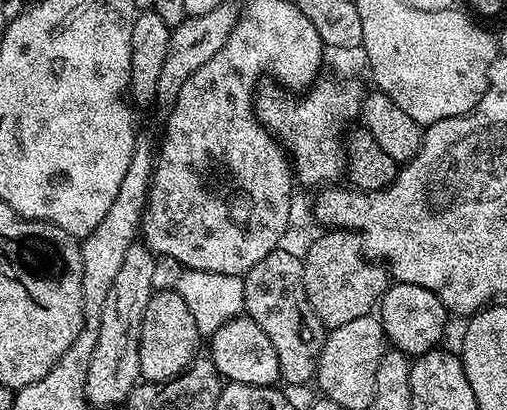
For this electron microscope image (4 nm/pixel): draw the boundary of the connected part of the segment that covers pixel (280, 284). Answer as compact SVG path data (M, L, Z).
M278 247L267 255L267 259L259 259L249 273L244 274L243 299L244 312L271 339L271 347L275 347L275 355L279 355L279 371L281 381L285 385L308 385L316 378L317 360L325 342L327 327L315 315L315 307L307 299L307 291L303 291L303 263L298 254L288 253L285 247Z

